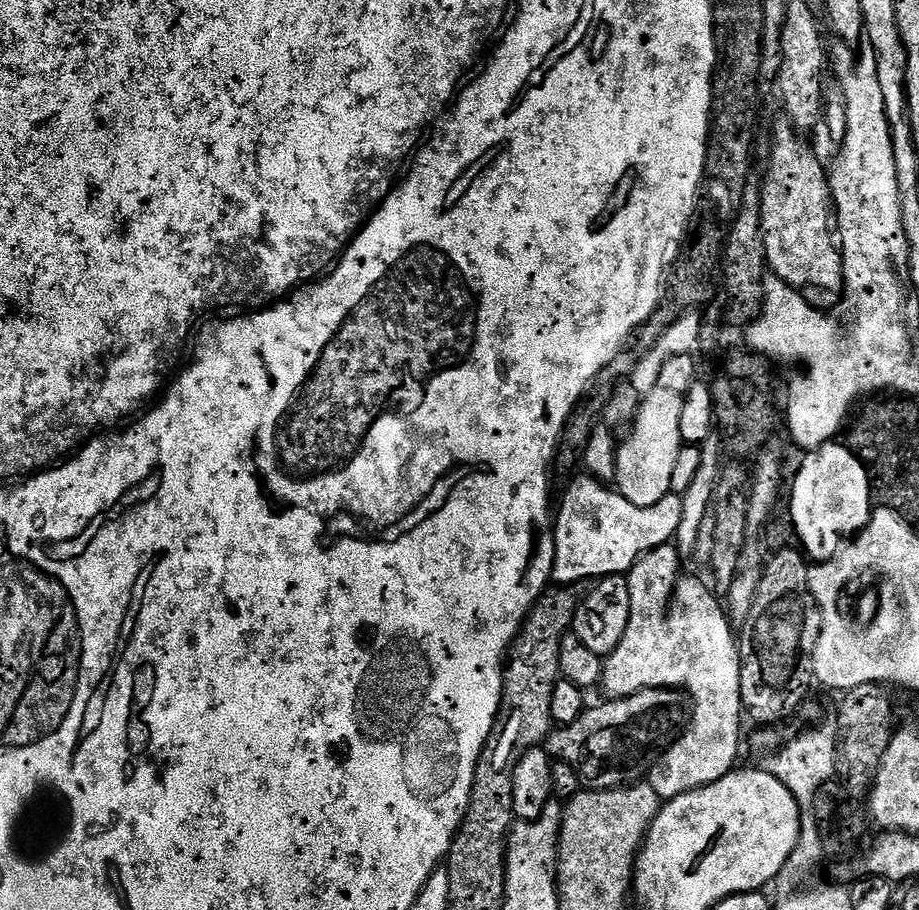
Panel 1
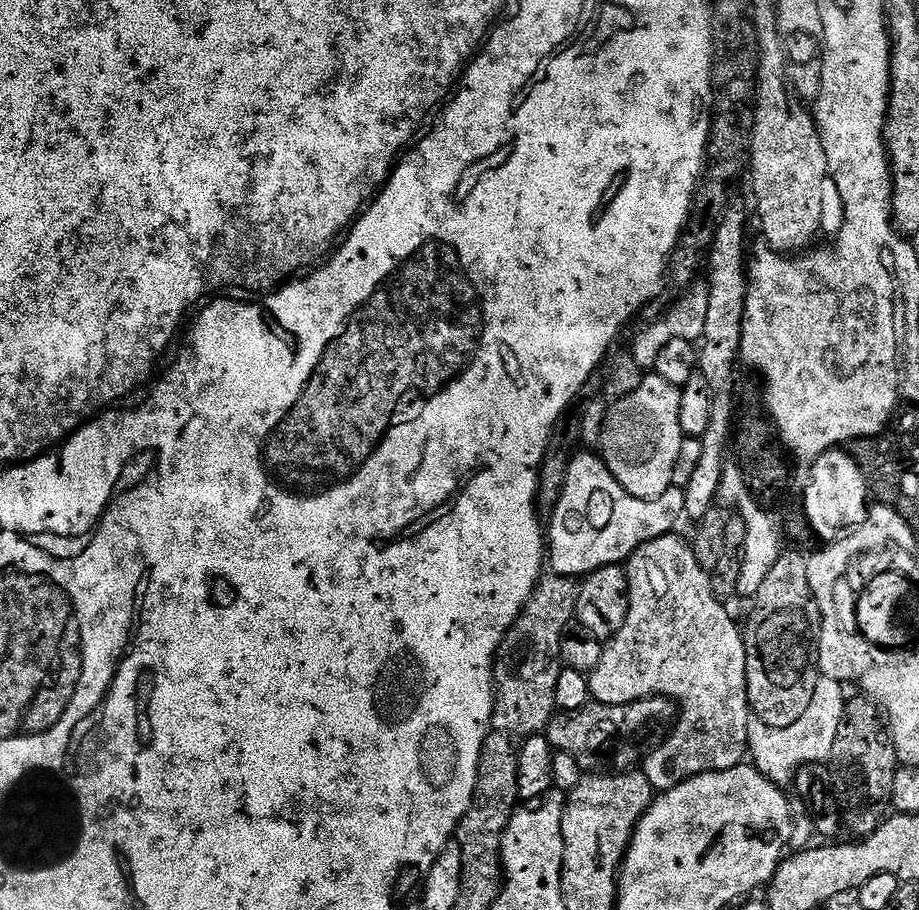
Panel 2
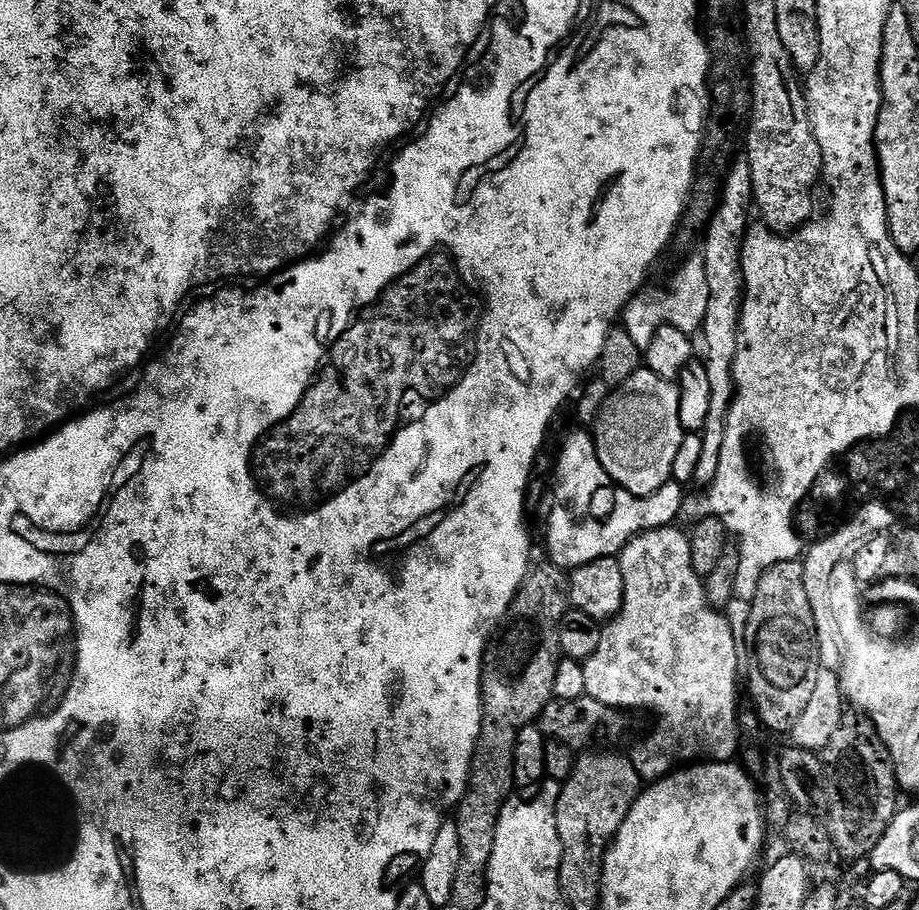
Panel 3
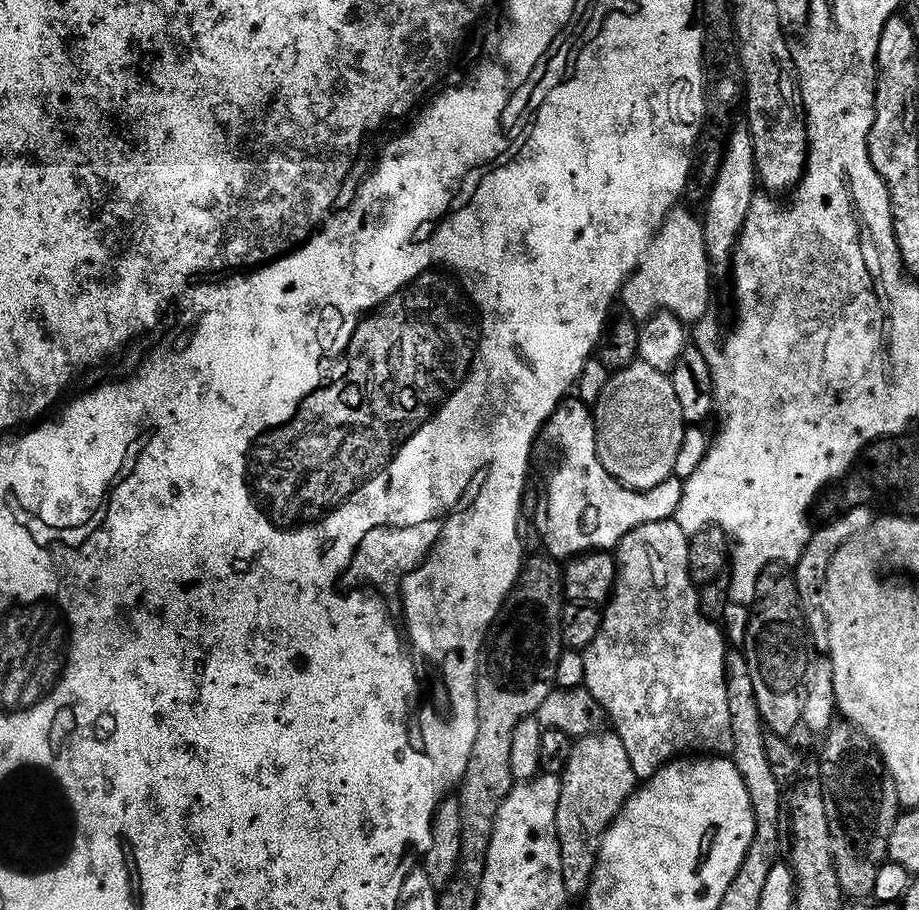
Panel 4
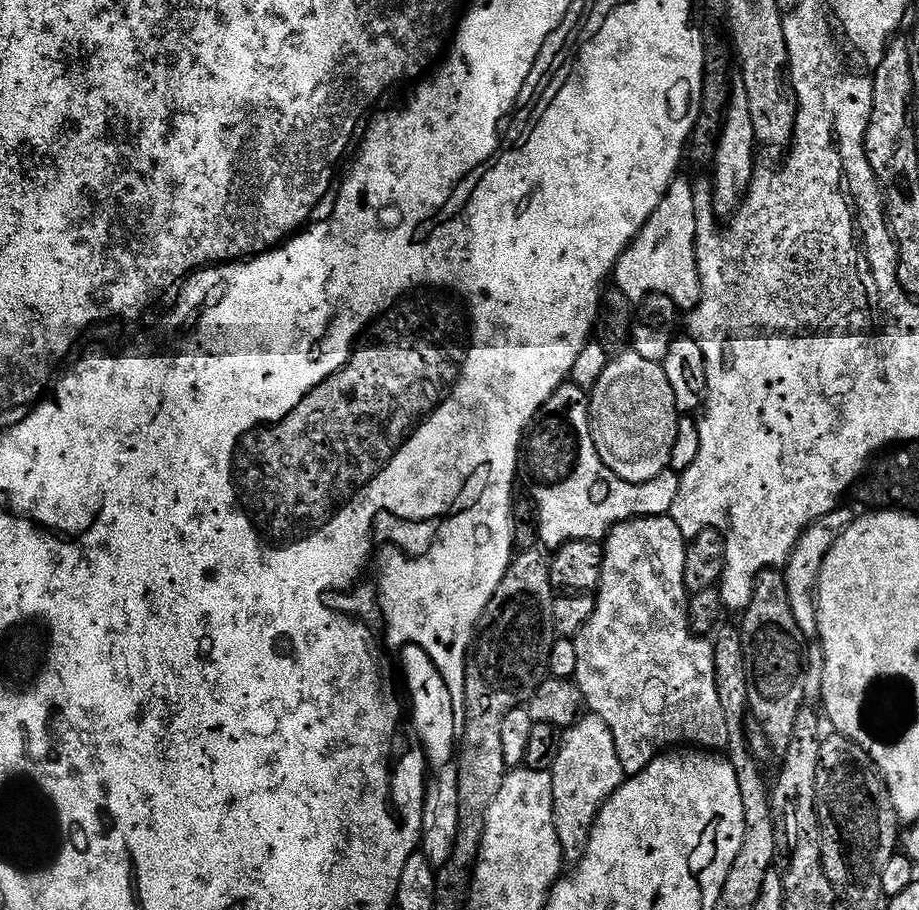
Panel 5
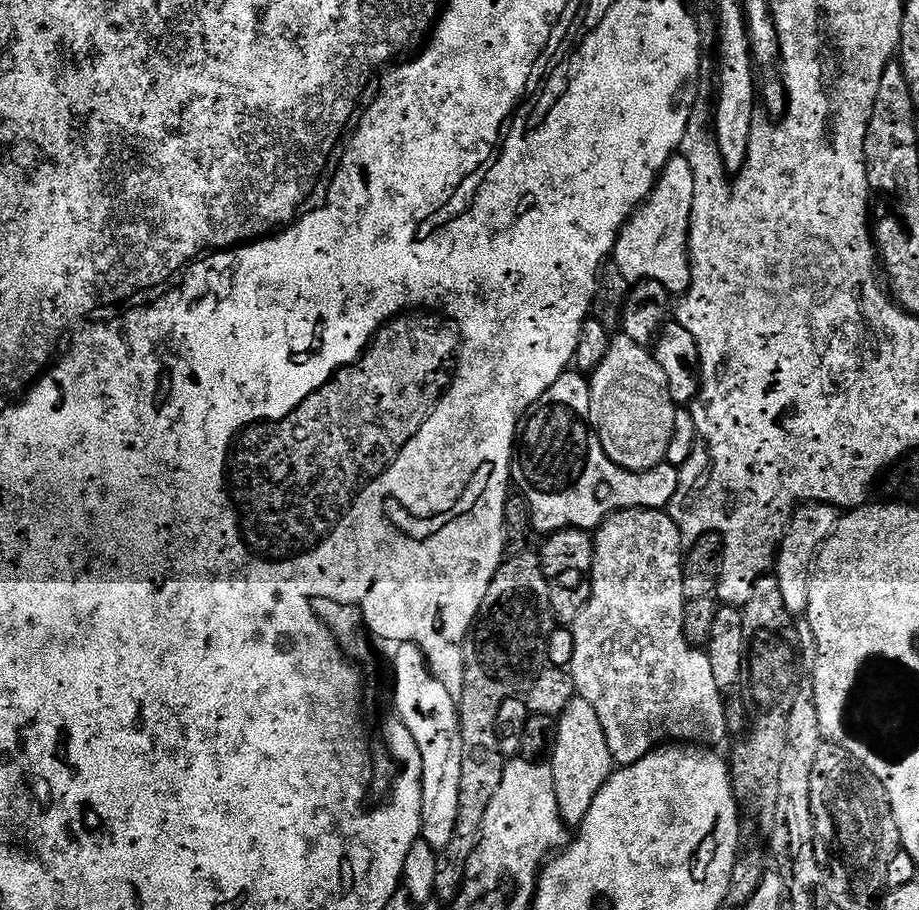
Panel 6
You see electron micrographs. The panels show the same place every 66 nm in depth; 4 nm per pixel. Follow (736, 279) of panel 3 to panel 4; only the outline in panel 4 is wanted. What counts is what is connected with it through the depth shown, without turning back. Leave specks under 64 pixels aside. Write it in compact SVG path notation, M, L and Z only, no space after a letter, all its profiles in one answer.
M736 126L731 129L727 137L718 178L714 186L707 189L708 205L705 206L704 212L702 211L708 262L717 273L729 271L732 255L736 252L736 243L742 234L742 226L746 226L746 214L750 214L750 206L756 195L758 195L758 177L752 135L748 127Z

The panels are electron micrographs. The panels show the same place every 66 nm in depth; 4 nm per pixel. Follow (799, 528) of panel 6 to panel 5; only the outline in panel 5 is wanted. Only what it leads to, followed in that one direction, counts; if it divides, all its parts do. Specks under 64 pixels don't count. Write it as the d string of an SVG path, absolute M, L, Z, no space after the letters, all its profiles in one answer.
M841 506L836 511L823 516L821 520L815 520L798 538L787 564L783 565L786 590L790 594L790 608L794 610L794 622L798 622L798 630L802 630L805 638L816 638L820 635L816 588L820 585L822 562L826 562L826 554L830 554L830 546L834 546L834 542L842 538L842 534L851 526L853 519L854 512L851 512L847 506Z

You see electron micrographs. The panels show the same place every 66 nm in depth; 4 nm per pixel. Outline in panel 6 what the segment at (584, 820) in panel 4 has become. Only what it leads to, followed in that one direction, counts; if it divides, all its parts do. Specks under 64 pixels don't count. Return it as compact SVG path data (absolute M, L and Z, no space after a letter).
M576 695L570 706L566 706L564 713L557 719L556 744L550 753L550 767L560 816L569 829L579 829L594 798L598 798L598 790L606 786L614 771L614 761L610 746L606 746L602 722L598 722L594 706L590 706L590 702L586 702L581 696Z

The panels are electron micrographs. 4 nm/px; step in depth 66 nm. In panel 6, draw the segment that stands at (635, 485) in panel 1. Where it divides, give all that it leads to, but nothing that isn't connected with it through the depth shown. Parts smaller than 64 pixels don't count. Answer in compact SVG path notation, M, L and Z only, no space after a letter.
M622 334L611 337L609 350L598 367L590 373L590 418L592 431L602 442L602 450L606 450L606 458L620 468L631 472L645 472L657 468L666 461L666 446L670 444L670 434L674 434L674 418L678 405L670 398L670 386L666 383L666 374L662 374L662 366L658 366L655 355L648 348L638 346L638 342L630 342Z

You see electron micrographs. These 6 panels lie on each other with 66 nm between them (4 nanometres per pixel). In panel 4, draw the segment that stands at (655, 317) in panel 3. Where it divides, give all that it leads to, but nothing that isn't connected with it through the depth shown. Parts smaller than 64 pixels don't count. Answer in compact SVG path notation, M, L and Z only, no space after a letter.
M677 206L668 211L668 216L662 222L662 226L657 230L656 237L650 242L650 246L646 250L646 254L642 254L640 265L632 272L632 277L624 284L624 289L620 291L618 297L619 303L622 305L623 311L629 312L637 322L643 322L650 319L655 312L669 312L679 318L685 326L695 326L709 315L708 307L712 304L712 276L714 277L714 269L708 262L708 251L706 250L706 238L704 237L704 226L699 215L696 216L690 209L685 206Z

